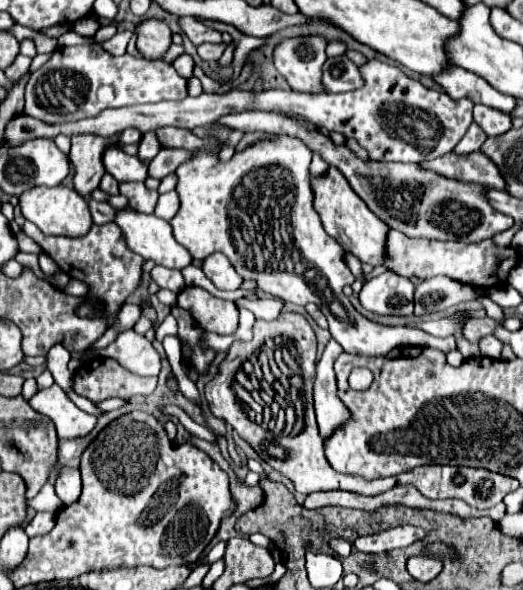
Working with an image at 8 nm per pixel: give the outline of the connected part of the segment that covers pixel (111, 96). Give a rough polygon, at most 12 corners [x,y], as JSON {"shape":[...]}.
{"shape":[[58,47],[30,75],[26,115],[72,123],[184,99],[170,63]]}

